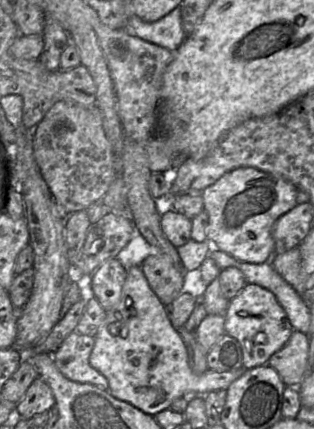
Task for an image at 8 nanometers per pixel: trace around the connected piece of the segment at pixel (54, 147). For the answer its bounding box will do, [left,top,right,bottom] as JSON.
[33,101,116,213]

